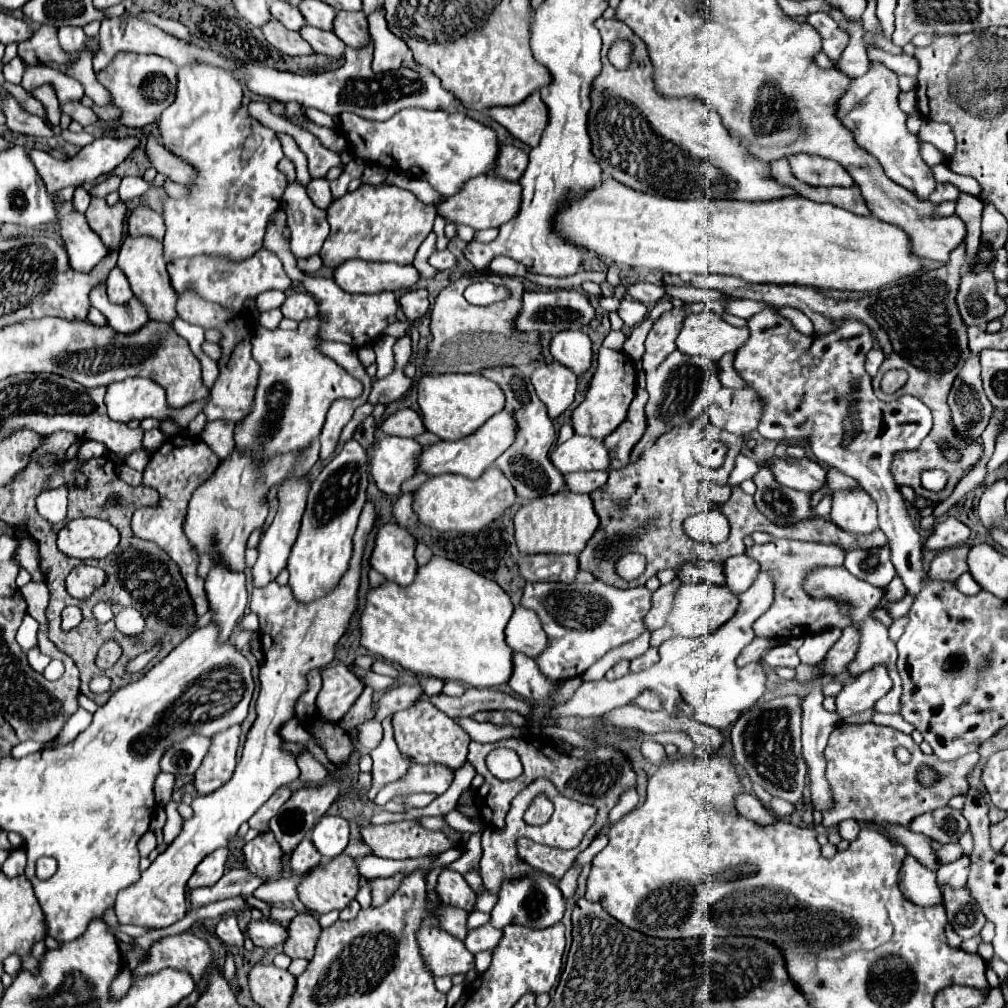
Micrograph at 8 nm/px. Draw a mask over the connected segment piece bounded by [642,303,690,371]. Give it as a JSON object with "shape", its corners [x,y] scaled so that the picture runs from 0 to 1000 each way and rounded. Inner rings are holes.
{"shape":[[[679,301],[677,305],[667,305],[647,322],[637,356],[639,368],[649,368],[657,360],[657,356],[661,356],[661,352],[671,346],[669,336],[673,334],[673,324],[677,324],[677,316],[681,316],[683,313],[683,305],[685,301]]]}

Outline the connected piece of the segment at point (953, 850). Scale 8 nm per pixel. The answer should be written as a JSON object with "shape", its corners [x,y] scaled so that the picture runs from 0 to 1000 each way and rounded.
{"shape":[[[946,836],[946,838],[935,838],[927,848],[929,848],[929,854],[931,854],[931,856],[938,858],[938,856],[942,856],[942,854],[952,852],[952,850],[954,850],[954,842],[952,842],[950,836]]]}

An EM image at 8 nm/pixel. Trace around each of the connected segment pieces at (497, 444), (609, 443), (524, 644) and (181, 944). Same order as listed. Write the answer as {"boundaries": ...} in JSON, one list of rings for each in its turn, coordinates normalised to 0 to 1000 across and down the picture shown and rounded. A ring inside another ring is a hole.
{"boundaries":[[[[496,408],[494,412],[486,414],[472,430],[460,434],[456,438],[437,438],[433,441],[421,443],[417,453],[417,467],[425,471],[438,471],[438,469],[454,469],[464,475],[474,475],[492,455],[498,451],[512,436],[512,416],[506,408]]],[[[641,386],[631,388],[631,394],[623,406],[623,414],[617,420],[617,424],[613,424],[613,428],[607,428],[599,439],[605,447],[605,465],[617,465],[625,459],[625,447],[627,443],[637,436],[639,428],[641,428]]],[[[514,600],[502,622],[502,638],[506,640],[508,646],[532,654],[542,644],[544,638],[544,632],[536,620],[534,610]]],[[[183,924],[151,936],[145,943],[145,951],[131,963],[131,969],[145,969],[169,959],[188,965],[192,975],[198,975],[204,961],[210,957],[210,947],[212,945],[202,932]]]]}

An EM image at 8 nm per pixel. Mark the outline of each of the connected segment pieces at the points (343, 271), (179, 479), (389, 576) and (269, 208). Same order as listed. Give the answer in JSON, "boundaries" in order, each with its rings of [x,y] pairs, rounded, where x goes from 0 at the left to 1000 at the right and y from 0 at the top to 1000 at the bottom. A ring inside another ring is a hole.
{"boundaries":[[[[343,259],[331,267],[331,279],[343,291],[379,291],[393,287],[407,287],[415,281],[417,273],[411,263],[393,261],[363,261]]],[[[173,432],[165,436],[165,439],[149,453],[149,459],[143,467],[143,481],[153,483],[159,489],[159,497],[155,503],[141,503],[131,513],[131,527],[135,533],[153,537],[159,545],[163,545],[179,563],[179,568],[187,580],[187,586],[190,590],[192,602],[196,610],[206,608],[204,598],[204,586],[202,586],[202,574],[196,570],[196,549],[192,547],[190,539],[187,539],[183,531],[183,513],[187,495],[190,493],[192,485],[196,485],[216,463],[216,453],[204,439],[200,439],[198,434],[185,434],[185,432]]],[[[385,519],[377,523],[373,531],[373,543],[367,559],[377,570],[381,570],[383,576],[403,582],[411,576],[415,564],[411,545],[413,535],[397,521]]],[[[190,63],[177,70],[177,84],[173,102],[159,116],[159,138],[165,148],[173,150],[196,168],[196,176],[188,182],[187,197],[163,199],[163,257],[169,261],[179,255],[192,253],[220,253],[230,259],[240,259],[252,253],[262,239],[268,213],[278,205],[284,188],[284,174],[276,170],[276,160],[282,156],[274,130],[258,124],[240,106],[240,82],[218,66],[206,63]]]]}

